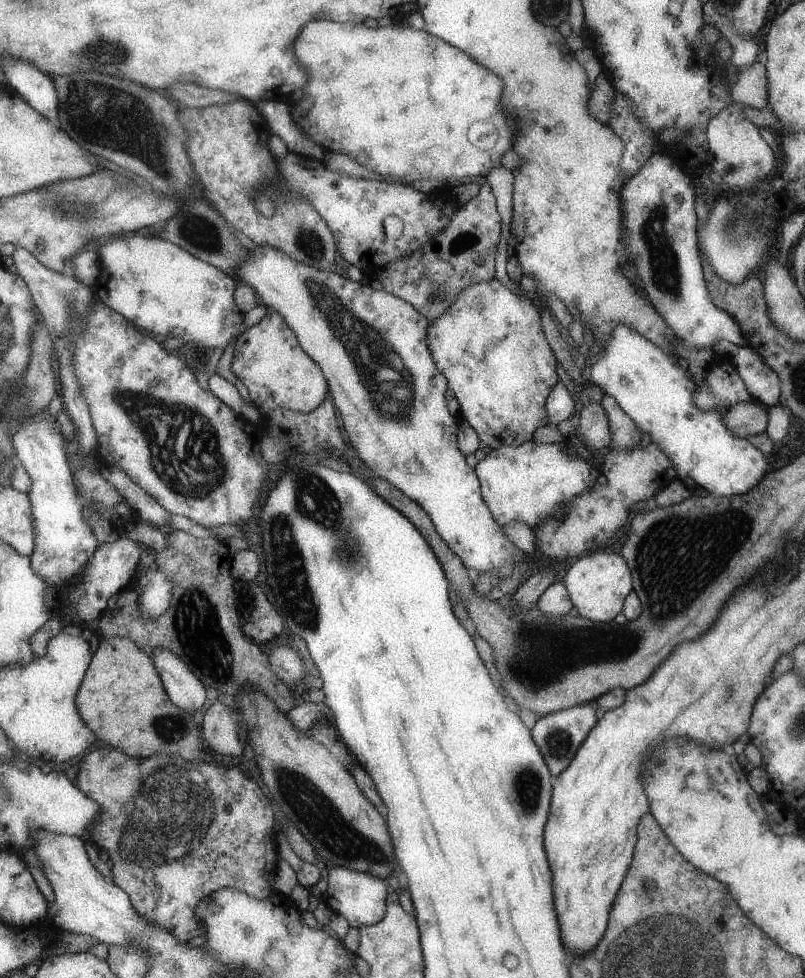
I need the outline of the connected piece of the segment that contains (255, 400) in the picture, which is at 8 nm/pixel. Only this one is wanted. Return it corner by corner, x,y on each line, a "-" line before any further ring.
277,312
265,313
257,324
245,329
233,343
231,372
247,388
249,400
261,416
277,408
307,414
329,398
328,381
325,380
319,365
301,348
295,333
285,324
284,317
279,316

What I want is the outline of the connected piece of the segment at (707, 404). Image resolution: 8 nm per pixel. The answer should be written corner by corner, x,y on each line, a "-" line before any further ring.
719,356
718,360
709,362
705,380
701,386
697,386
693,400
695,406
703,412
709,410
727,410
733,404
741,404
751,400
744,381
737,376
737,372
729,367
729,364

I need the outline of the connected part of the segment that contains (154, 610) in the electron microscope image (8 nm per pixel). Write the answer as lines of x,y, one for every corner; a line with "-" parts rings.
151,566
146,572
136,573
131,585
139,586
141,590
138,600
143,616
155,620
167,610
173,584
169,578
165,578
163,572
153,570

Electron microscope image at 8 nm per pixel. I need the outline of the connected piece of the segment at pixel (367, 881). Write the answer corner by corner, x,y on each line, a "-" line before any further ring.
334,866
327,873
327,887
322,902
337,914
341,914
351,928
377,924
385,916
386,881
373,874
349,870
345,866

